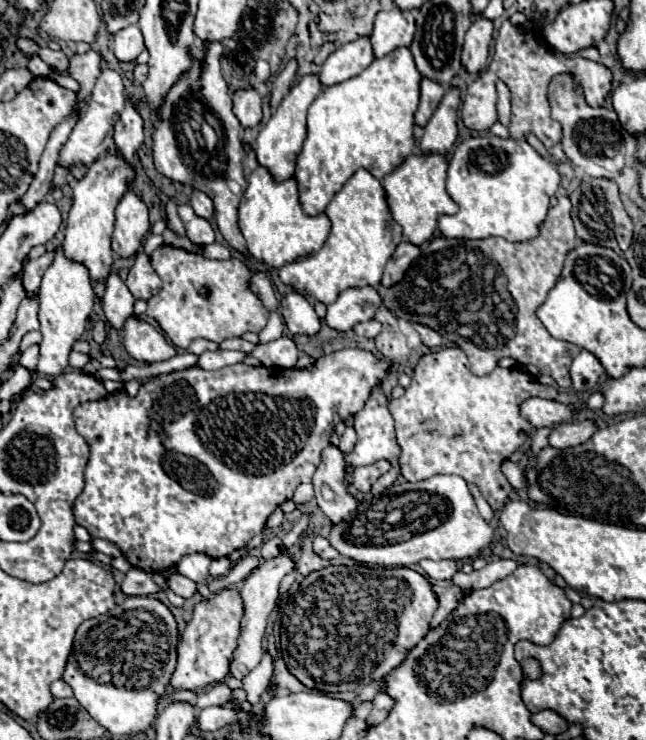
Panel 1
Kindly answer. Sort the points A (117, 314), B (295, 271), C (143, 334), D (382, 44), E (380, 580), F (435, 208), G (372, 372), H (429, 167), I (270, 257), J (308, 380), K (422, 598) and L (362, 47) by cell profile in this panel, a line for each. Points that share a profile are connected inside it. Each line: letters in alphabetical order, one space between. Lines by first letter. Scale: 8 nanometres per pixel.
A
B
C
D
E K
F H
G J
I
L

